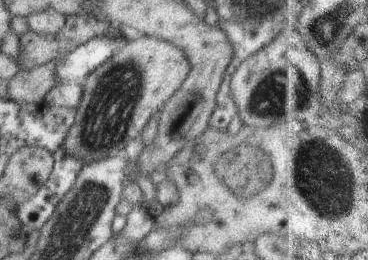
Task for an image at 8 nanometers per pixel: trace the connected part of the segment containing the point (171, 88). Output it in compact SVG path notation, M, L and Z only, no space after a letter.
M144 34L124 42L116 55L83 80L84 91L76 110L76 121L62 145L64 153L78 157L84 164L123 153L126 144L142 133L154 113L178 91L190 70L184 51L168 40Z

